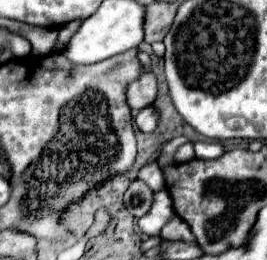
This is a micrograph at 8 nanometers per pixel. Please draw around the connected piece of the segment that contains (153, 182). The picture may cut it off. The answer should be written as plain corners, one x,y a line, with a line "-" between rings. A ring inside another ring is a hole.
156,163
144,165
144,167
140,169
138,177
144,179
152,191
162,191
162,189
164,189
164,173
162,173
162,169
160,169

